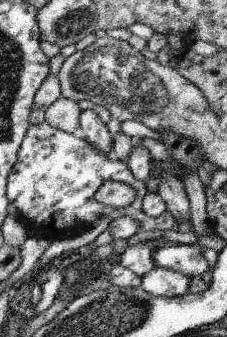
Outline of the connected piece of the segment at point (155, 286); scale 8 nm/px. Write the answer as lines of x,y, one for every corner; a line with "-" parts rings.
159,266
147,271
140,277
141,288
153,297
172,298
182,296
187,292
188,277
176,271

